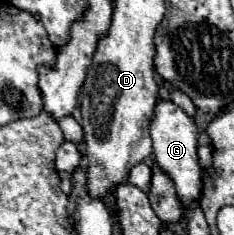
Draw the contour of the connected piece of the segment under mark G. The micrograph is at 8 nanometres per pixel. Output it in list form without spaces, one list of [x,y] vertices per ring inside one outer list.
[[[157,102],[155,116],[151,122],[151,138],[153,138],[153,160],[161,170],[173,180],[175,192],[183,210],[201,198],[201,166],[197,156],[197,126],[193,118],[189,118],[177,104],[173,102]]]

